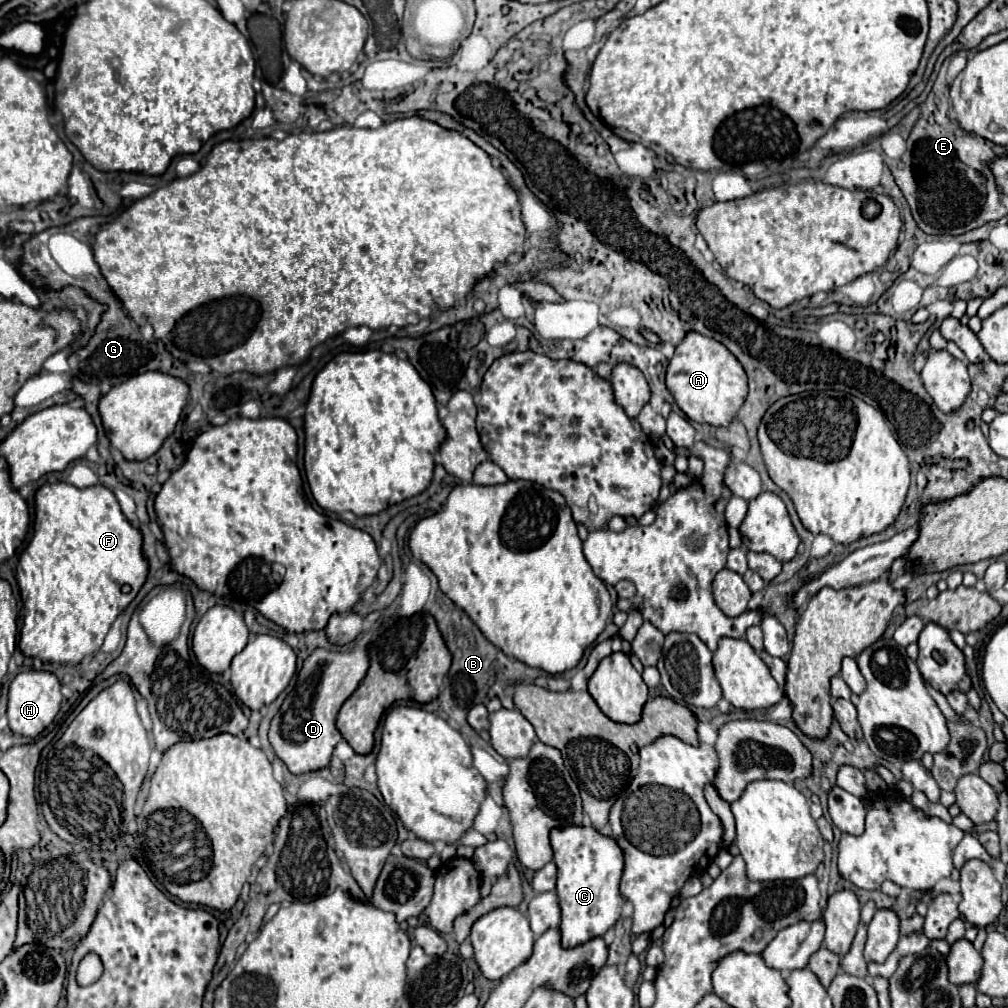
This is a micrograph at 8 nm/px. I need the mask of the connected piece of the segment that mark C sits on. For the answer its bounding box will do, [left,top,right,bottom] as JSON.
[551,827,625,949]

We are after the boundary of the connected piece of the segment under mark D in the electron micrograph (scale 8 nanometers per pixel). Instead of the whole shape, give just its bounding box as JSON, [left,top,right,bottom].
[269,647,369,775]

